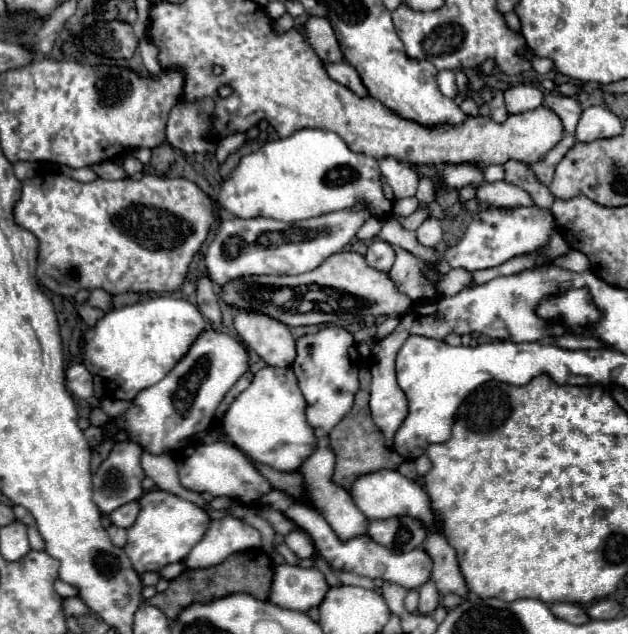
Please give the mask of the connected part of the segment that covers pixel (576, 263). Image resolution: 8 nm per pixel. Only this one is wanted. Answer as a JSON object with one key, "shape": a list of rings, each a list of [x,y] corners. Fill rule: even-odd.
{"shape":[[[571,250],[569,254],[565,254],[563,258],[557,258],[555,260],[557,266],[563,266],[567,270],[575,270],[575,272],[583,272],[589,268],[589,262],[587,262],[587,256],[585,254],[579,254],[577,250]]]}

